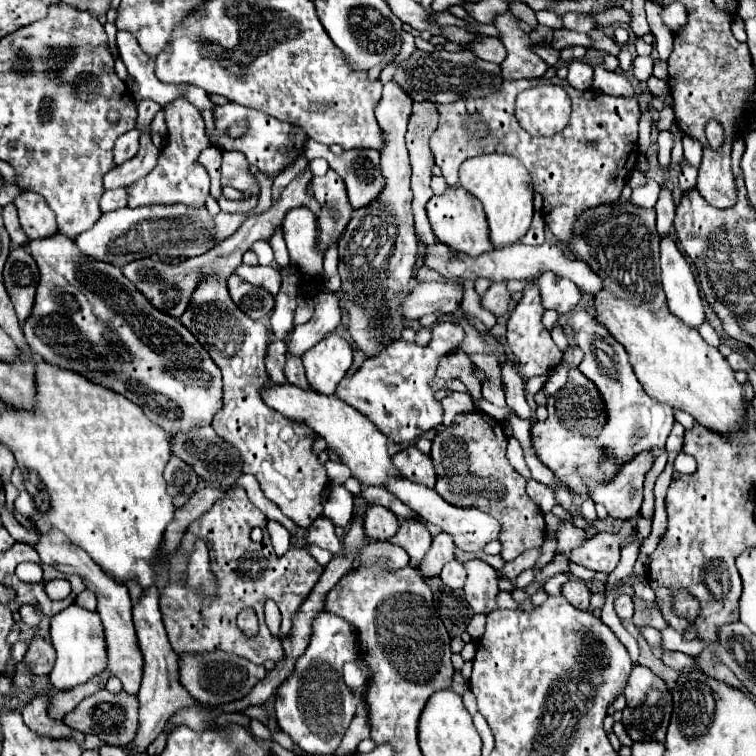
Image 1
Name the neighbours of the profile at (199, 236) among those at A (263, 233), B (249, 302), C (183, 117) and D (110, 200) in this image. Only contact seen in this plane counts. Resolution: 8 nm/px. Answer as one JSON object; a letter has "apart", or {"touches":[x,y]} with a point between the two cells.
{"A":{"touches":[202,253]},"B":"apart","C":{"touches":[166,204]},"D":{"touches":[114,210]}}

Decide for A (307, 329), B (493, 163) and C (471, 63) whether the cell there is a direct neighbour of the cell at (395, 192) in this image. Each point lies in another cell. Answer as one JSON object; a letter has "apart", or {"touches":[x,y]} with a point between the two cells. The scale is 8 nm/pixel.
{"A":{"touches":[340,303]},"B":"apart","C":{"touches":[403,89]}}

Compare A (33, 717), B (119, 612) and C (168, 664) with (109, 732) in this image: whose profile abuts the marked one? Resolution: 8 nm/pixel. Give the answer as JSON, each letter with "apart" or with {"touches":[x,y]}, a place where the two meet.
{"A":{"touches":[73,728]},"B":{"touches":[129,692]},"C":{"touches":[138,716]}}

